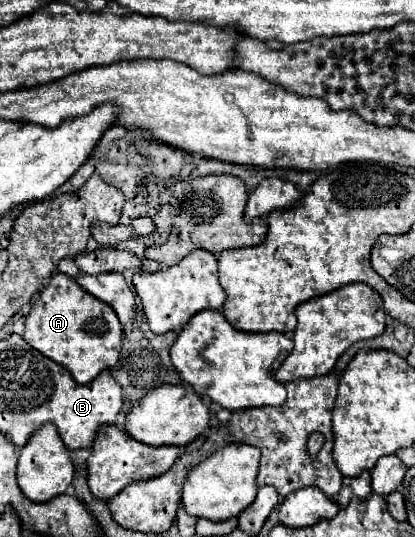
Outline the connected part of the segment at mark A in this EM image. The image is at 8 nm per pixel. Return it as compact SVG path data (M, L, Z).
M57 272L41 290L41 298L31 306L31 312L25 316L23 338L35 350L67 368L77 384L87 384L103 370L117 364L123 328L109 304L87 294L71 276Z

